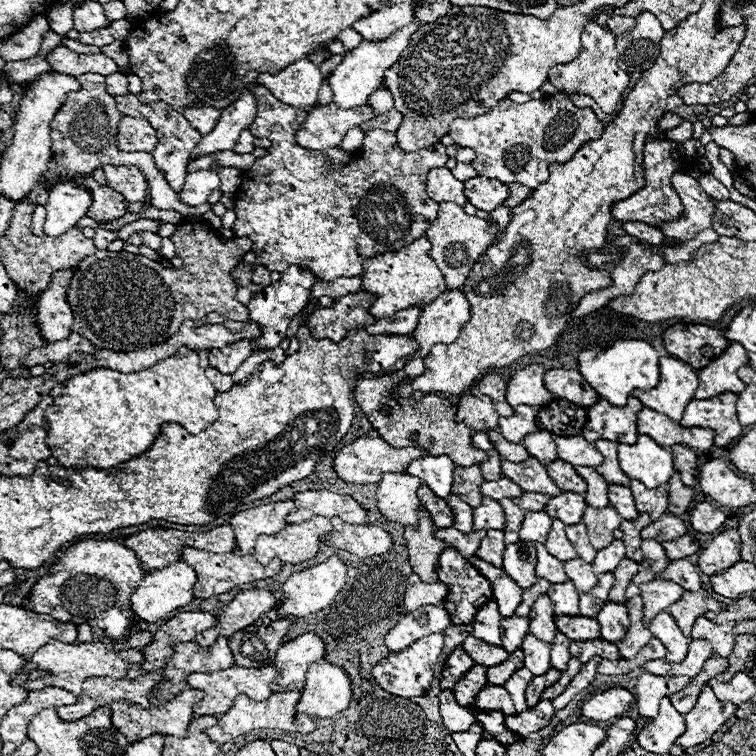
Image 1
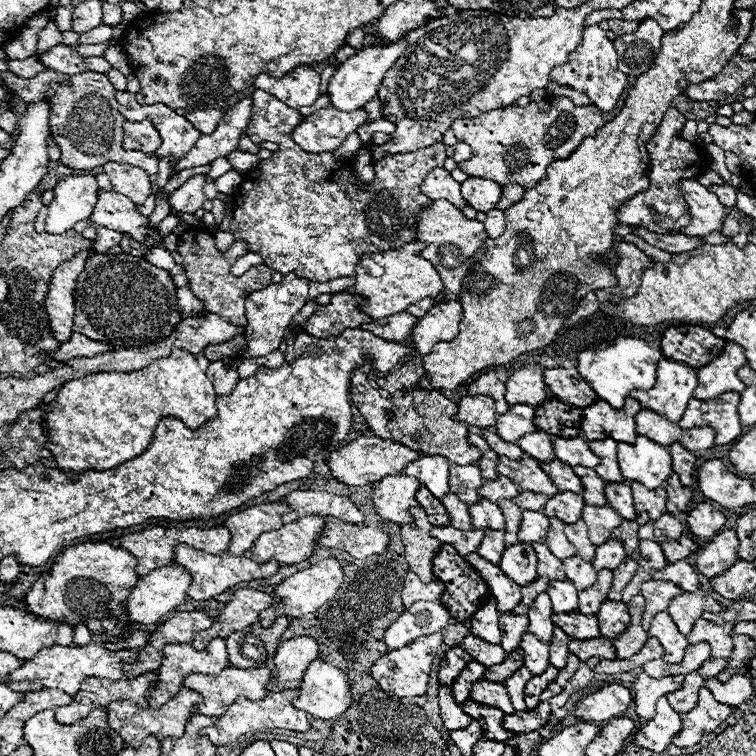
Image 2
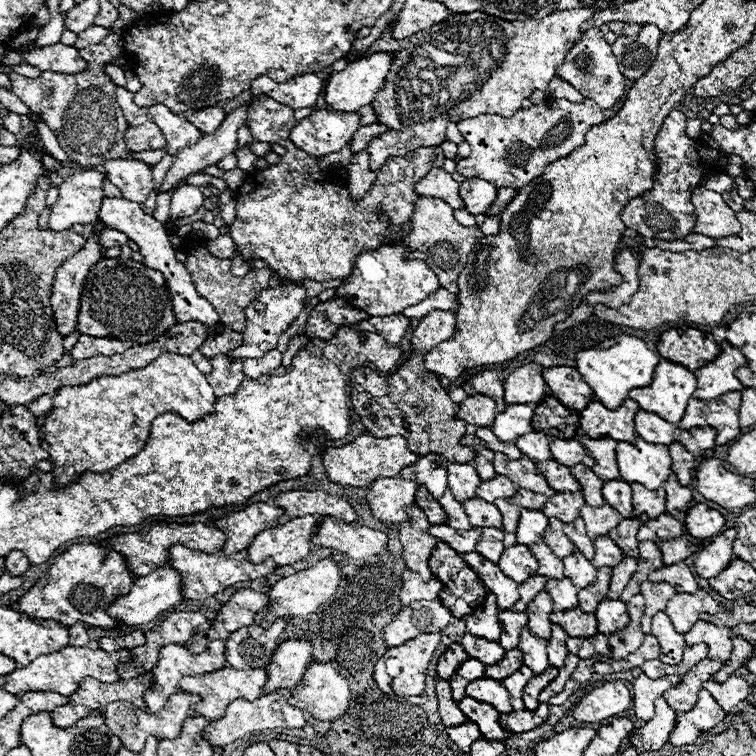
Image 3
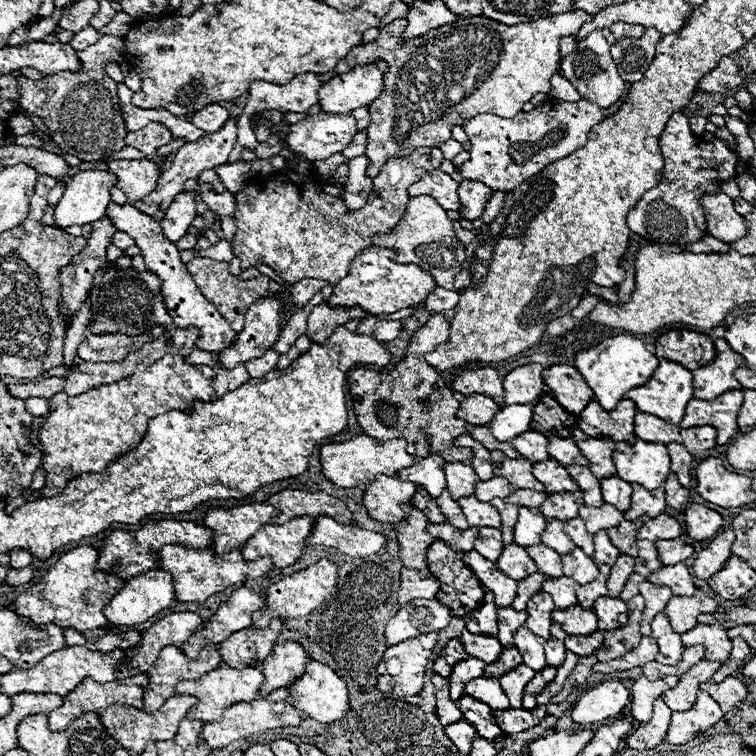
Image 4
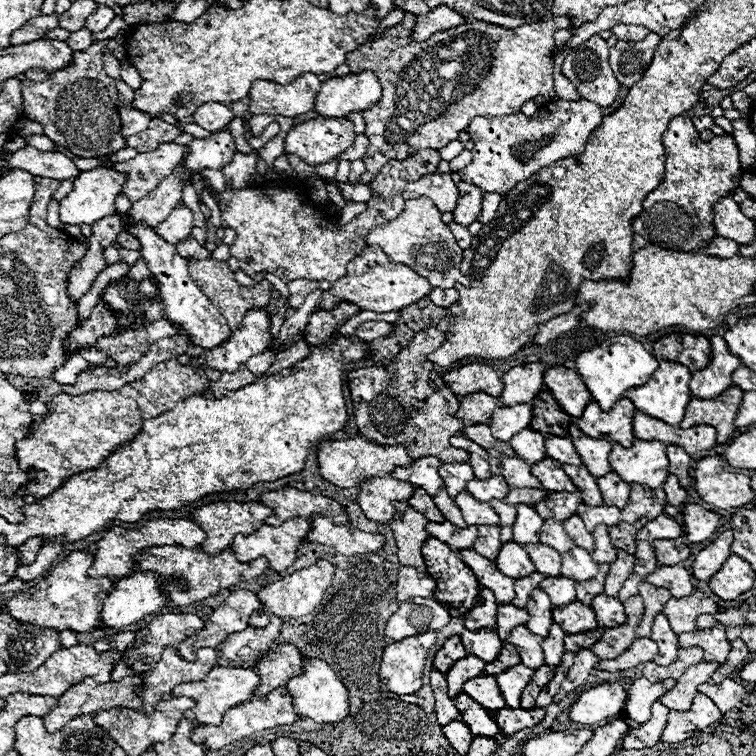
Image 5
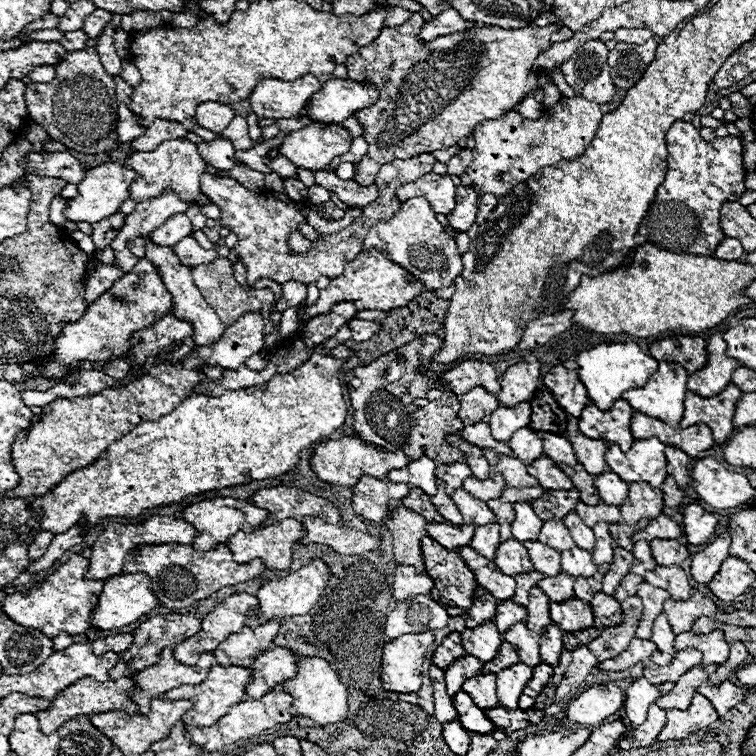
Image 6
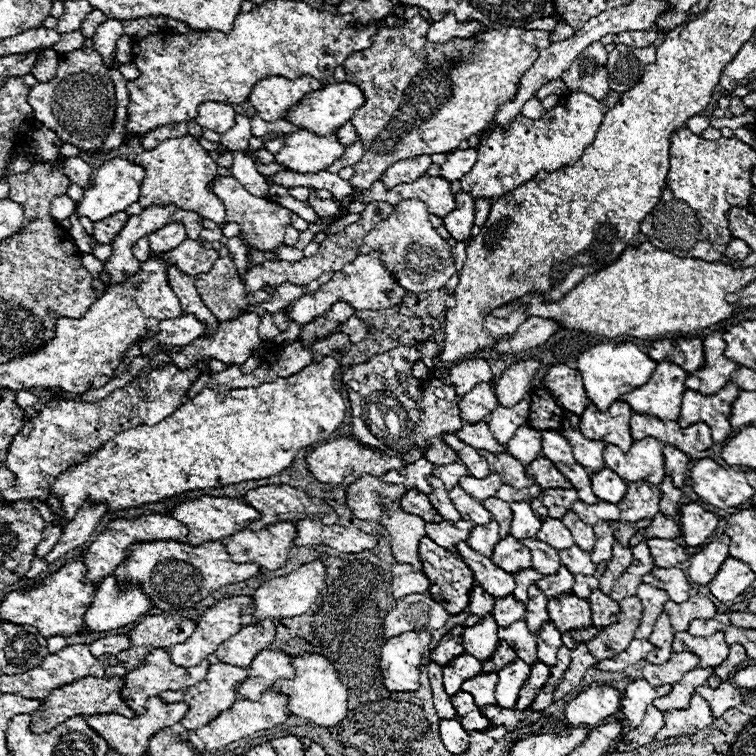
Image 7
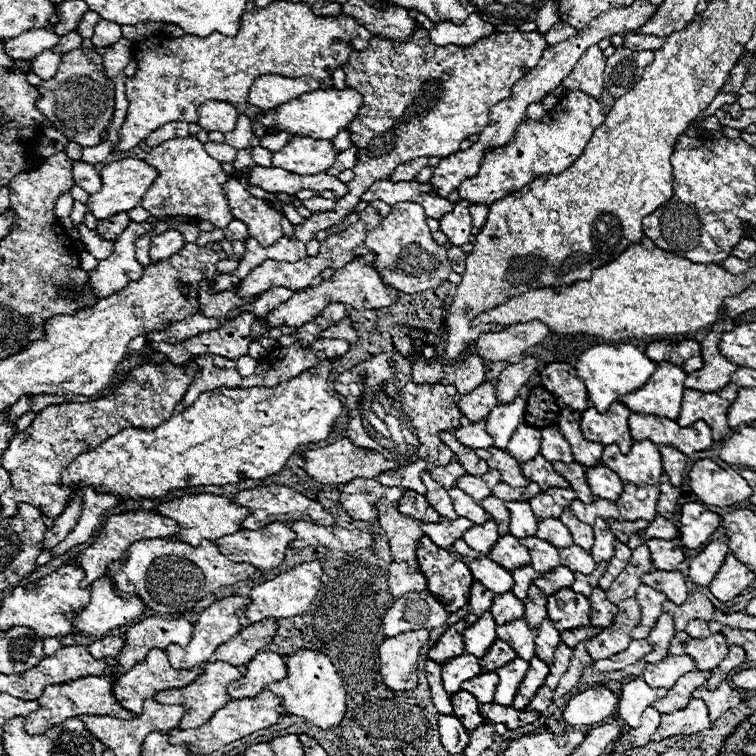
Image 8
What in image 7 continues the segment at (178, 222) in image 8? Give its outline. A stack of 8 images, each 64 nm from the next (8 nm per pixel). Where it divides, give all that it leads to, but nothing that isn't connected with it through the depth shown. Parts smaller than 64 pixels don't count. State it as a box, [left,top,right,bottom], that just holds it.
[168,210,202,240]

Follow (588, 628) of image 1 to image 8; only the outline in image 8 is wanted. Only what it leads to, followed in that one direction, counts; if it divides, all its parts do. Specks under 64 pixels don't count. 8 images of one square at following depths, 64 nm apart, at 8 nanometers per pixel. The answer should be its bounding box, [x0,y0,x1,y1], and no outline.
[546,588,590,632]

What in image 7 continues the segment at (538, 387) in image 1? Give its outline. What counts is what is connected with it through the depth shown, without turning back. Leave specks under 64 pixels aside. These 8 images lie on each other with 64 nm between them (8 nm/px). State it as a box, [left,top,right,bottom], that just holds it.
[496,360,540,406]

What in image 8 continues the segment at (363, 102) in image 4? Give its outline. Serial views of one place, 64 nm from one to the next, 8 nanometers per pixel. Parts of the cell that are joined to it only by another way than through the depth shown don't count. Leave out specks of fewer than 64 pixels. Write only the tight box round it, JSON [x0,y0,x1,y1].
[252,88,362,140]

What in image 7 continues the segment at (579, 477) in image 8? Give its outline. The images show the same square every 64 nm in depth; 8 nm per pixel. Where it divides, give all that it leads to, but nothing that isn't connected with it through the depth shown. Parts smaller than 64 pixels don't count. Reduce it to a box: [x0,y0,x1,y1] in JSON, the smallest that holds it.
[554,462,598,504]

